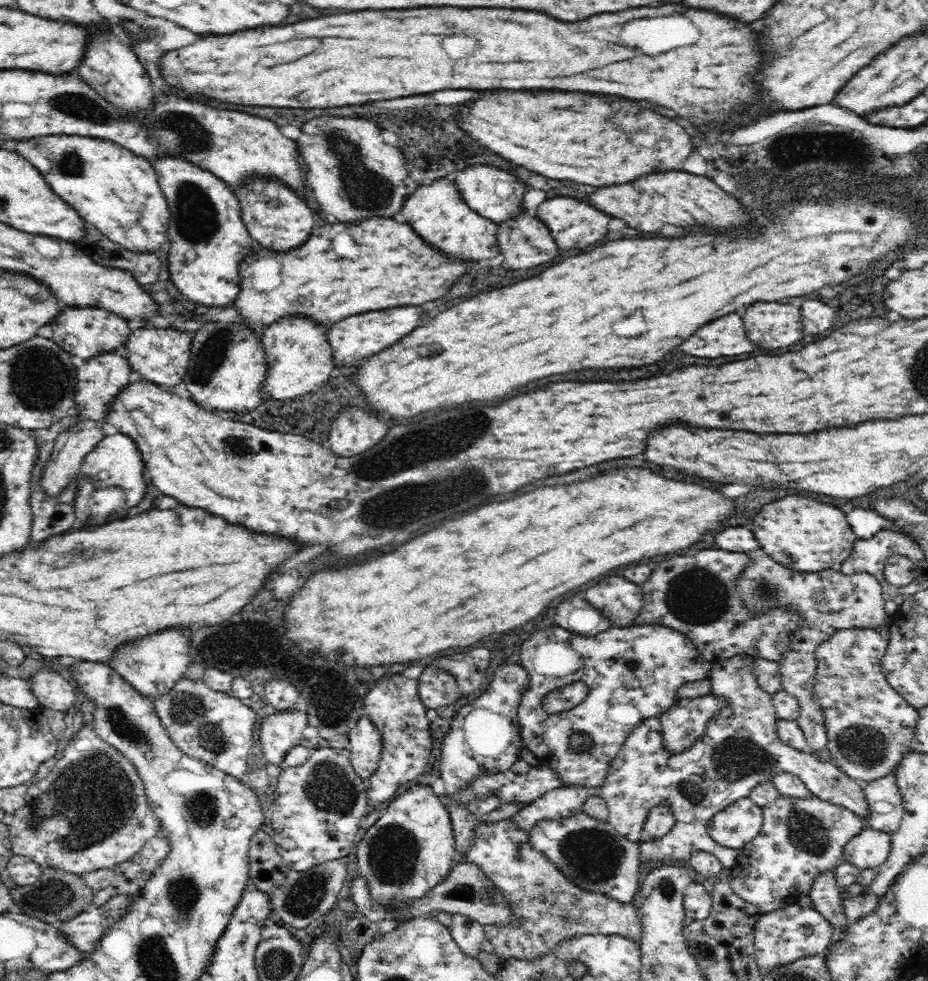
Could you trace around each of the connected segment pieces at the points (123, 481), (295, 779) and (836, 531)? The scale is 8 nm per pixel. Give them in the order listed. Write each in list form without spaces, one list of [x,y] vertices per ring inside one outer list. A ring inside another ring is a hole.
[[[121,432],[105,435],[94,450],[86,455],[75,478],[78,486],[76,486],[76,498],[74,498],[74,516],[83,522],[83,528],[96,528],[110,521],[122,519],[126,516],[128,508],[137,506],[146,494],[144,468],[142,453],[133,438]],[[110,488],[116,492],[122,490],[122,494],[124,494],[124,504],[120,508],[114,508],[116,512],[108,512],[102,504],[98,504],[98,502],[108,502],[108,500],[104,500],[104,490],[108,492]]]
[[[345,746],[320,747],[305,763],[284,767],[280,771],[273,797],[261,806],[264,813],[262,828],[277,845],[278,854],[288,870],[302,872],[322,862],[349,857],[356,842],[356,832],[362,824],[360,819],[367,819],[368,815],[367,788],[352,767],[350,756],[351,752]]]
[[[786,496],[766,504],[754,516],[754,536],[768,556],[800,572],[818,572],[842,564],[852,554],[857,539],[840,508],[804,496]]]

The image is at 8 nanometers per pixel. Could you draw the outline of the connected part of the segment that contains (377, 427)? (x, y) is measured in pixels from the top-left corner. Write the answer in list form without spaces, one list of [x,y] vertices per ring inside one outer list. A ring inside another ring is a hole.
[[[344,408],[332,423],[329,440],[332,452],[340,456],[356,456],[374,442],[380,442],[388,432],[388,426],[376,414],[362,408]]]

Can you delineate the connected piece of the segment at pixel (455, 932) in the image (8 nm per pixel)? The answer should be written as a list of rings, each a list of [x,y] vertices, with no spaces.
[[[456,914],[453,915],[449,928],[452,938],[464,954],[472,958],[479,956],[480,946],[486,938],[483,926],[477,920]]]

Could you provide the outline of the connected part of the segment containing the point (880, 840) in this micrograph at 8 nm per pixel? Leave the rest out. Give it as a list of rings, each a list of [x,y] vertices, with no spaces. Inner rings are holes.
[[[865,826],[846,844],[844,858],[862,871],[876,869],[886,862],[891,851],[892,836],[881,830],[872,830]]]

